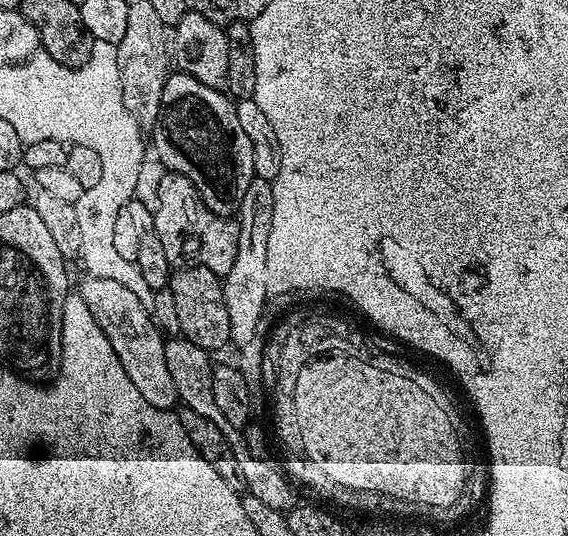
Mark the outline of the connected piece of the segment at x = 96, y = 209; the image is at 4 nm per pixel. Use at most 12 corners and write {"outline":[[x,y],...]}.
{"outline":[[104,168],[76,199],[78,257],[89,276],[120,282],[148,306],[153,288],[114,246],[118,210],[138,169]]}

